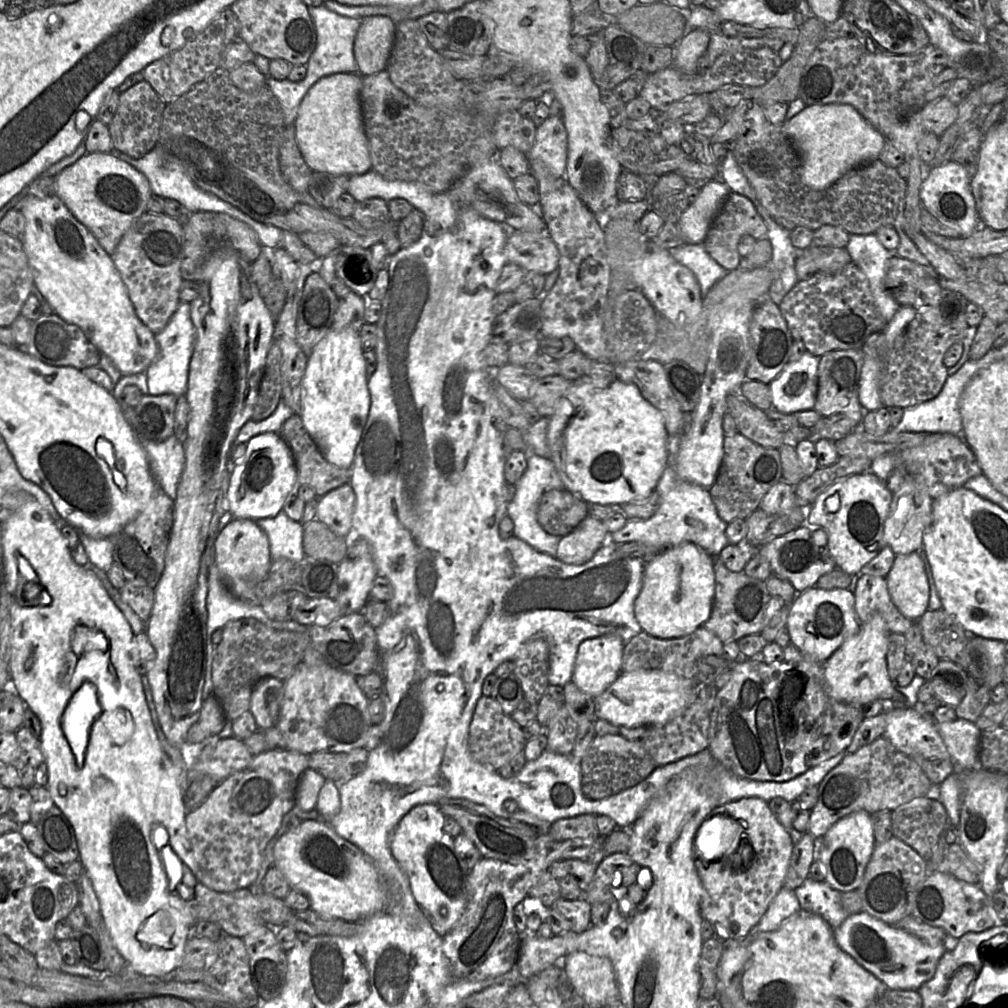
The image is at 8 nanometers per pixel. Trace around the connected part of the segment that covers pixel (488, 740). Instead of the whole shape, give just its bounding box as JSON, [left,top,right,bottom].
[468,696,526,770]

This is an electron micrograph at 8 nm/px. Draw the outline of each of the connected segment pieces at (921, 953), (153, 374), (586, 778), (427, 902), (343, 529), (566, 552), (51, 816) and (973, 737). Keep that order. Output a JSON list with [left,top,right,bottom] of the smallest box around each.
[[834,911,950,990],[146,301,195,396],[580,734,656,799],[390,804,471,937],[316,483,355,537],[556,515,607,564],[36,805,79,866],[937,718,982,771]]

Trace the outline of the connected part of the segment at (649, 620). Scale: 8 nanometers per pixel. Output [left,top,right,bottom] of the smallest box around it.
[634,543,715,639]

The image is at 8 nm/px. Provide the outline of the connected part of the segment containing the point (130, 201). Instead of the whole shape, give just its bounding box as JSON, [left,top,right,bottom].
[55,153,152,256]

